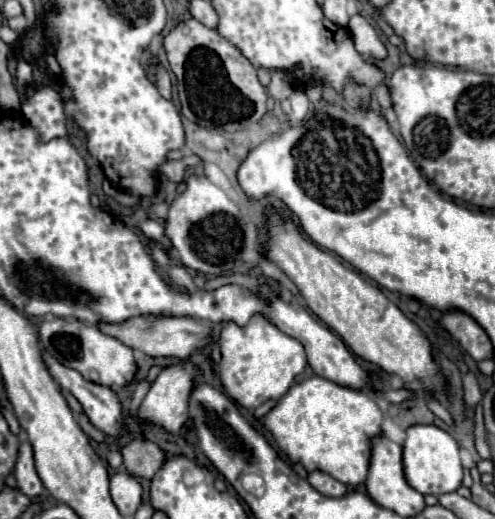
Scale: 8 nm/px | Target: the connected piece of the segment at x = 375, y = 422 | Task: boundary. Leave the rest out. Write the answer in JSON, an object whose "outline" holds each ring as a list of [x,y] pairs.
{"outline":[[[312,376],[280,398],[266,414],[264,426],[292,462],[300,462],[308,472],[320,470],[342,484],[358,486],[366,480],[366,470],[370,470],[370,438],[382,434],[382,420],[382,410],[364,390]]]}

